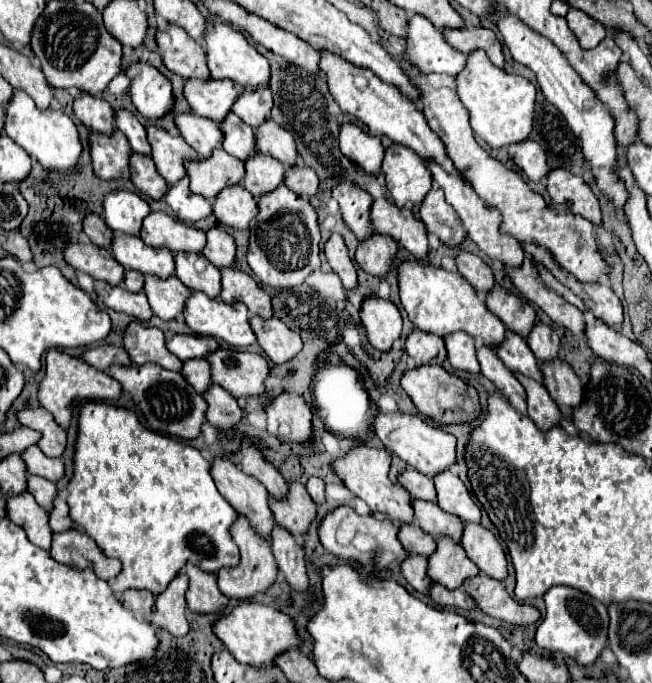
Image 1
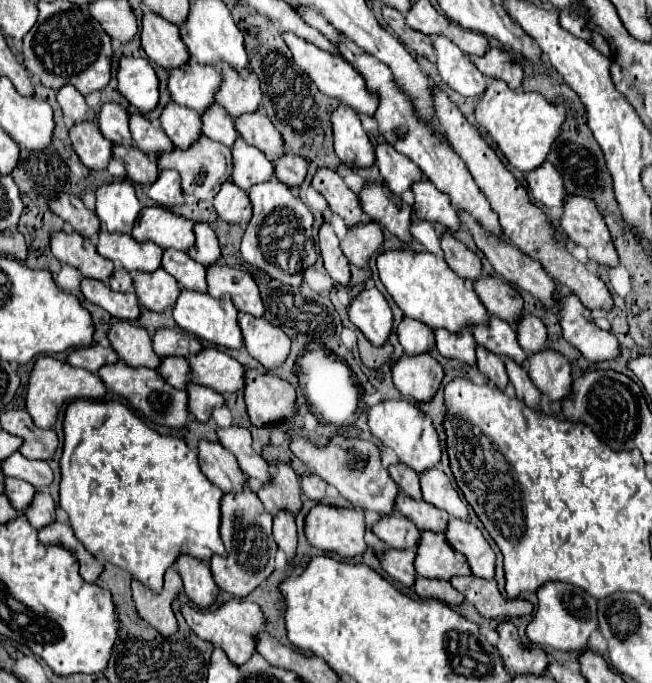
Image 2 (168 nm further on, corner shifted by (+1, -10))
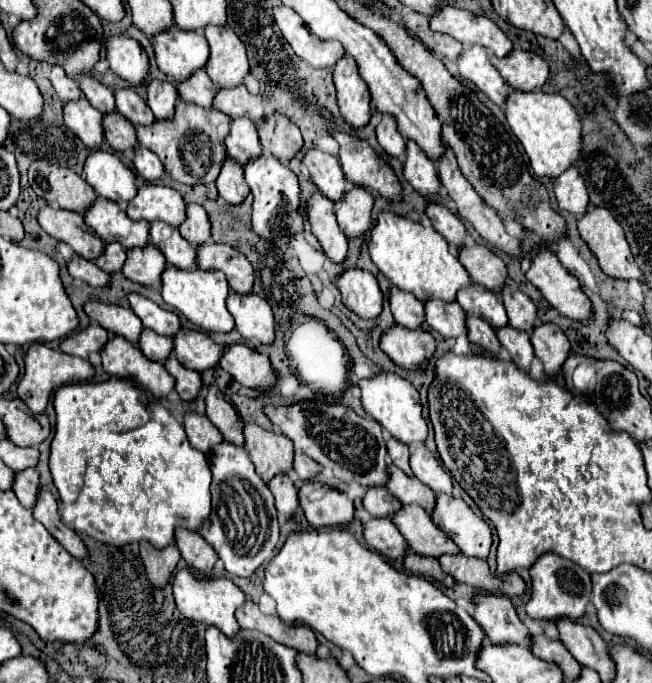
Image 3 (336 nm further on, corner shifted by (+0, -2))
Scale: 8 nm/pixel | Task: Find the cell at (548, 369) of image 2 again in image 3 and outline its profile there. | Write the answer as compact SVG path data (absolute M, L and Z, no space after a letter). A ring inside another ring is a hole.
M538 323L532 331L534 355L542 361L548 377L556 377L570 355L570 343L562 329L554 323Z

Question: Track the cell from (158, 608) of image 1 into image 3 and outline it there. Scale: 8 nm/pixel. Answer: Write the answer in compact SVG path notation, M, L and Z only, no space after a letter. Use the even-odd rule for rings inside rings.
M140 543L140 559L142 559L148 581L156 589L164 589L180 561L180 551L174 543L168 545L164 551L156 551L148 543Z

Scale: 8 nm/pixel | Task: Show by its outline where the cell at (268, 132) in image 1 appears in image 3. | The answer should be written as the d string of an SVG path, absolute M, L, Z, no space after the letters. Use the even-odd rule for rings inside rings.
M244 85L232 87L232 89L222 89L216 95L214 109L226 113L230 119L246 117L252 123L262 123L264 121L264 101L260 95L252 95Z

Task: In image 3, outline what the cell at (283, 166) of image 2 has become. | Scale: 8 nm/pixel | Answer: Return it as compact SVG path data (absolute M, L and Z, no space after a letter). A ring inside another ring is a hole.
M280 113L266 115L266 123L258 125L258 135L264 151L282 163L288 163L304 147L300 129Z

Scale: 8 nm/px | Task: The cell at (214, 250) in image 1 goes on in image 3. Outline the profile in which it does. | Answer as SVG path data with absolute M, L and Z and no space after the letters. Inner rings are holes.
M196 203L188 205L186 207L186 221L178 227L180 235L188 243L192 243L194 247L200 247L206 241L210 241L210 229L212 229L212 225L210 225L210 219L208 219L204 207L196 205Z

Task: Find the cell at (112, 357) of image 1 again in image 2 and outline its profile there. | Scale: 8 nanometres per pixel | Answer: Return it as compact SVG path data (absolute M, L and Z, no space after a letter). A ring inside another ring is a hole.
M89 345L89 347L81 347L81 349L73 349L67 357L67 363L73 367L83 367L91 373L97 373L99 367L103 365L111 365L115 363L119 357L111 347L103 347L103 345Z

